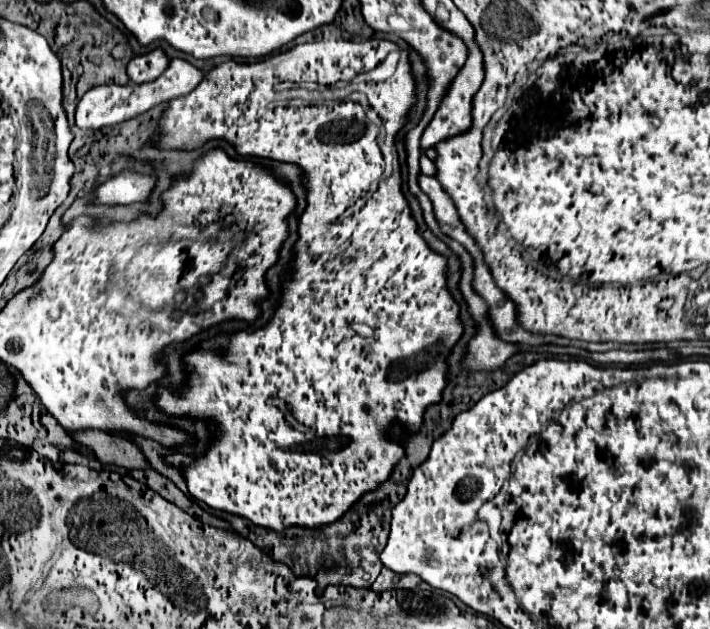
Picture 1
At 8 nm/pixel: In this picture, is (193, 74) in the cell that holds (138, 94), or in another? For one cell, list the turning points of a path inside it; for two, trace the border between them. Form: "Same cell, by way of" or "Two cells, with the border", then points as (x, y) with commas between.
Same cell, by way of (151, 97)

